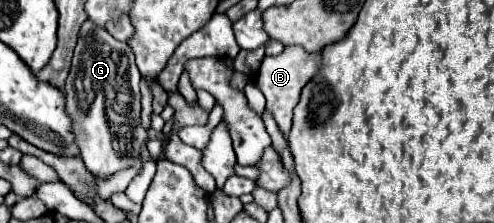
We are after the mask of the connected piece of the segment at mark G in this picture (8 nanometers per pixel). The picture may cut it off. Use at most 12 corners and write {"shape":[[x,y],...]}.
{"shape":[[85,20],[65,80],[89,172],[141,158],[133,50]]}

